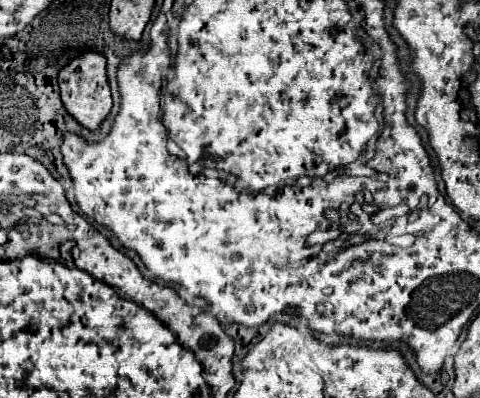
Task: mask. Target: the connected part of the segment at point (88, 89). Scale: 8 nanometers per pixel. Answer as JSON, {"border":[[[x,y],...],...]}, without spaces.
{"border":[[[84,52],[72,58],[64,68],[60,68],[58,86],[66,110],[88,130],[96,130],[102,124],[102,120],[108,116],[112,108],[112,96],[106,80],[106,58],[102,54]]]}

